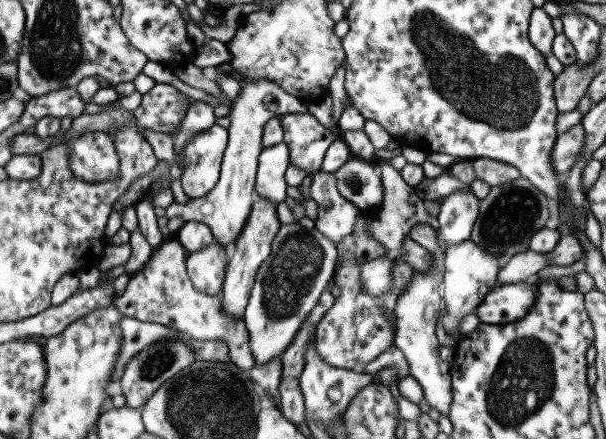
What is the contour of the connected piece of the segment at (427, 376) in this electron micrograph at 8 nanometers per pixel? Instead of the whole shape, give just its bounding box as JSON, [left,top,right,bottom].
[393,223,451,415]

